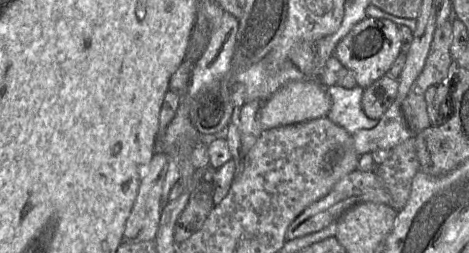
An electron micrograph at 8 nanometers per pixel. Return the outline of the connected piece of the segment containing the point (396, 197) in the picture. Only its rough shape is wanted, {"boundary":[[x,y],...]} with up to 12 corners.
{"boundary":[[414,136],[375,173],[395,210],[406,206],[420,170]]}

